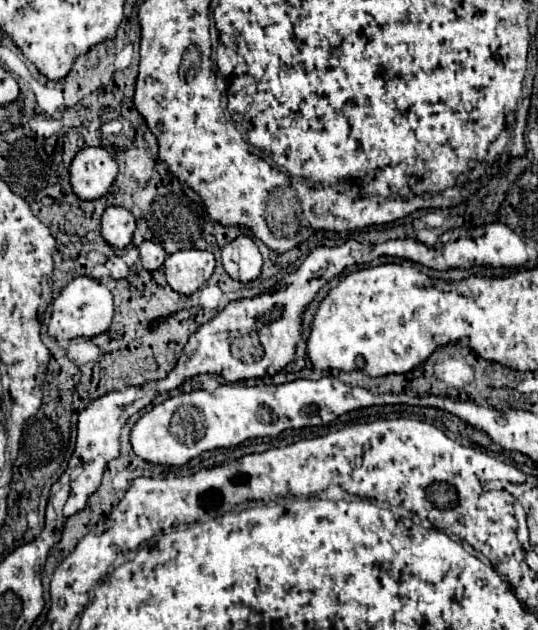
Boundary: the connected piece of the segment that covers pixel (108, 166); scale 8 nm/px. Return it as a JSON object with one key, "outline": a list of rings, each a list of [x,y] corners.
{"outline":[[[84,148],[70,166],[70,184],[80,200],[102,198],[118,174],[118,164],[104,148]]]}

